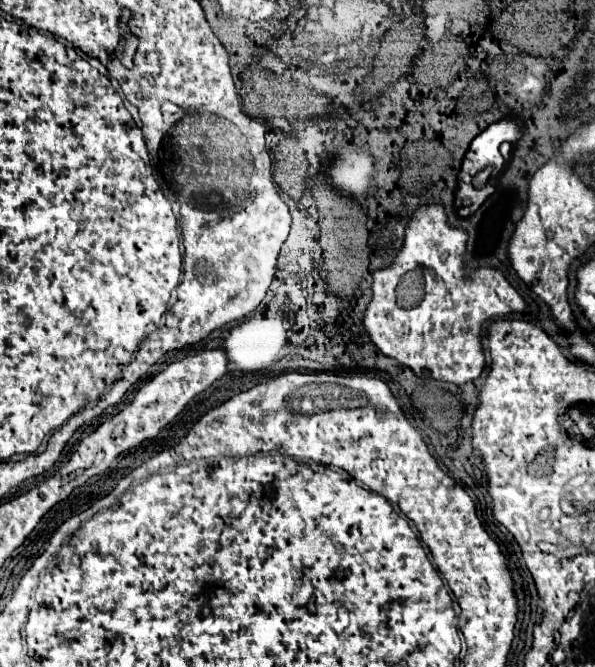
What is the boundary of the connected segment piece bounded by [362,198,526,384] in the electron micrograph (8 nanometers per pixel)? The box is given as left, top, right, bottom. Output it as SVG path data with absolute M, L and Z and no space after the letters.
M430 198L426 204L420 204L408 220L402 248L396 252L390 266L376 270L372 282L372 300L364 312L364 330L376 348L398 360L400 364L412 368L416 375L424 378L434 376L436 380L466 384L476 380L486 366L484 350L482 350L482 326L484 322L506 316L512 312L524 312L526 302L522 296L508 284L502 270L492 266L480 266L476 270L468 270L464 266L468 232L464 228L452 228L444 214L444 204Z

